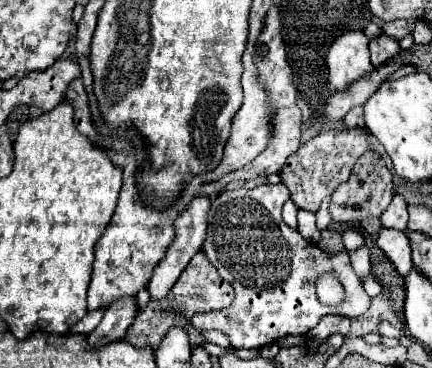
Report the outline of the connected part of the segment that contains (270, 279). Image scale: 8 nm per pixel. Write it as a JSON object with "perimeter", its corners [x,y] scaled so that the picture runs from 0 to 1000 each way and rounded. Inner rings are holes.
{"perimeter":[[[648,497],[602,503],[579,519],[519,519],[491,546],[472,688],[509,753],[532,764],[546,807],[523,840],[449,856],[454,894],[505,894],[532,916],[537,943],[602,948],[662,910],[708,910],[759,851],[815,867],[852,845],[856,807],[838,791],[806,688],[759,693],[653,601],[653,557],[667,535],[671,519]],[[750,742],[773,742],[792,769],[801,802],[787,829],[745,829],[736,818],[731,764]]]}

